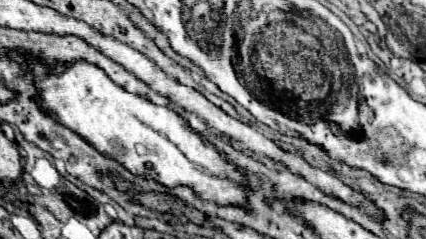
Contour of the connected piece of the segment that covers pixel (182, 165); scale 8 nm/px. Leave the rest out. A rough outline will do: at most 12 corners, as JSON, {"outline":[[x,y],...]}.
{"outline":[[98,66],[30,68],[50,116],[132,174],[242,204],[244,176]]}

